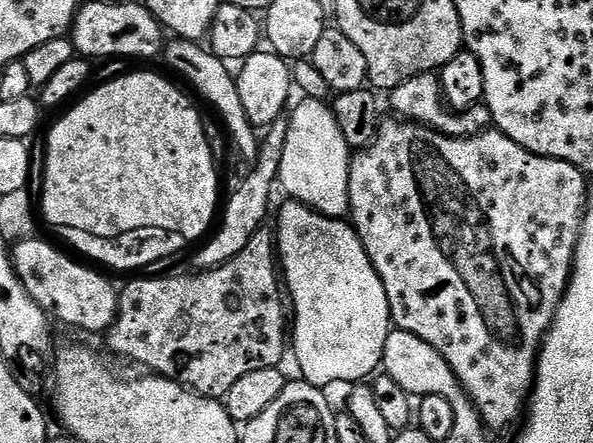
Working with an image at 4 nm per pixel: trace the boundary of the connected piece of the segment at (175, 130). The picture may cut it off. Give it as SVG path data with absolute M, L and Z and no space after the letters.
M136 71L133 75L124 75L121 79L112 79L102 84L97 91L90 91L79 100L81 103L77 107L67 108L69 111L53 125L48 135L48 160L42 167L42 174L48 178L46 206L48 215L52 215L52 223L68 223L68 227L84 227L84 231L100 231L100 235L116 235L116 231L132 231L132 227L165 227L171 231L184 231L184 235L196 241L203 240L217 218L222 194L220 179L216 176L216 159L212 156L212 147L208 144L199 109L170 80L152 71Z

